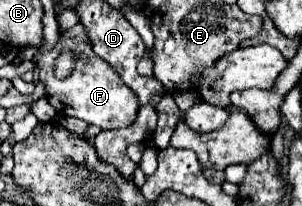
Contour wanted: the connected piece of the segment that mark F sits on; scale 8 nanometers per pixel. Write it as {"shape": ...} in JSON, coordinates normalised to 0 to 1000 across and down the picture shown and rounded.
{"shape":[[[248,117],[242,136],[228,136],[202,184],[195,204],[215,223],[215,233],[255,233],[255,252],[268,252],[262,291],[255,291],[255,320],[242,340],[242,359],[215,388],[189,388],[175,369],[175,291],[189,282],[195,262],[195,233],[175,223],[175,243],[149,252],[149,272],[129,272],[116,291],[116,320],[129,330],[129,398],[149,408],[149,447],[156,447],[156,485],[162,505],[195,544],[195,553],[215,553],[215,563],[248,563],[248,573],[268,573],[295,602],[315,602],[315,612],[334,612],[348,631],[361,621],[421,621],[440,602],[447,563],[454,563],[454,466],[401,398],[394,359],[361,320],[348,311],[321,262],[308,262],[301,223],[295,223],[295,175],[281,165],[281,136],[268,136],[262,117]]]}

